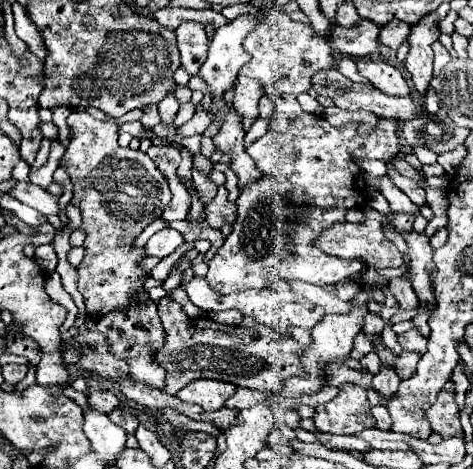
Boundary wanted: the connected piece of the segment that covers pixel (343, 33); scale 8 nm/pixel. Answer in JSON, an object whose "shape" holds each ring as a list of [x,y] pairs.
{"shape":[[[362,19],[358,25],[350,27],[350,29],[338,25],[338,29],[334,29],[334,33],[330,33],[330,37],[326,37],[326,41],[330,41],[330,45],[334,45],[334,53],[348,55],[352,59],[360,59],[360,57],[374,53],[380,47],[378,31],[380,31],[378,25]]]}

